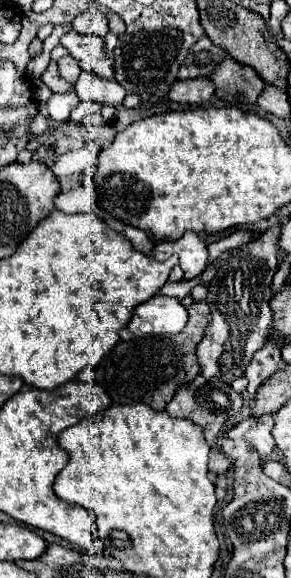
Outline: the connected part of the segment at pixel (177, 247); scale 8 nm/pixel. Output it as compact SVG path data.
M185 232L179 240L165 240L153 246L155 260L169 258L173 254L179 256L179 266L185 272L185 280L197 278L207 266L207 244L195 232Z

